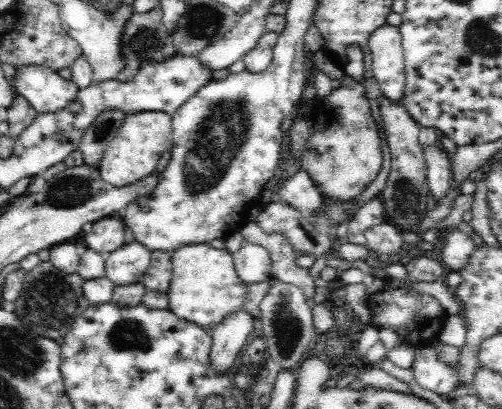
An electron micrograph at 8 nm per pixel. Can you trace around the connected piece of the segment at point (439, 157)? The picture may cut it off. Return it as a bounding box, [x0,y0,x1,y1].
[423,143,452,206]

